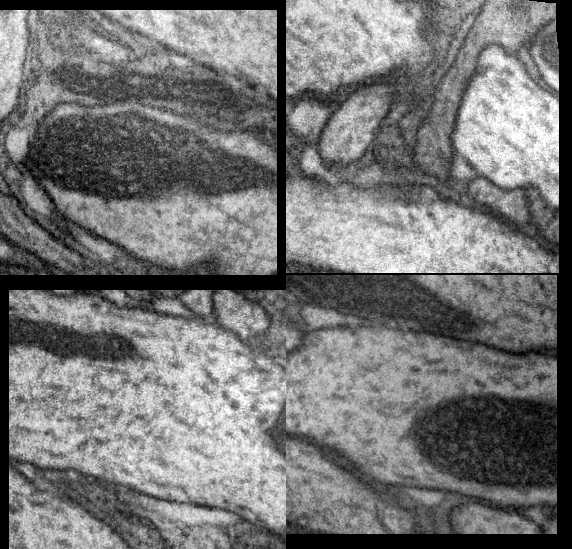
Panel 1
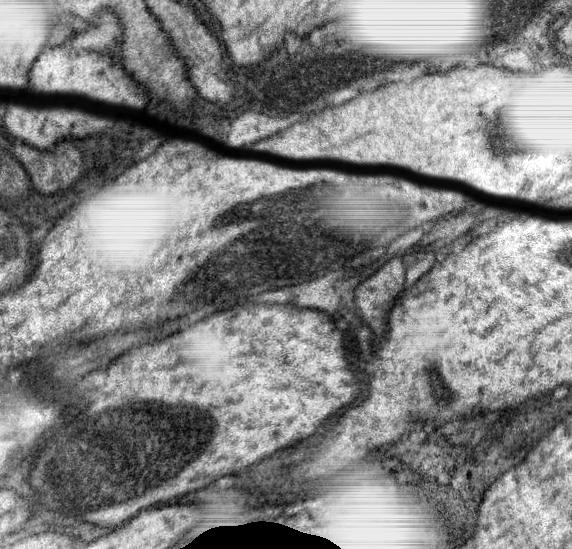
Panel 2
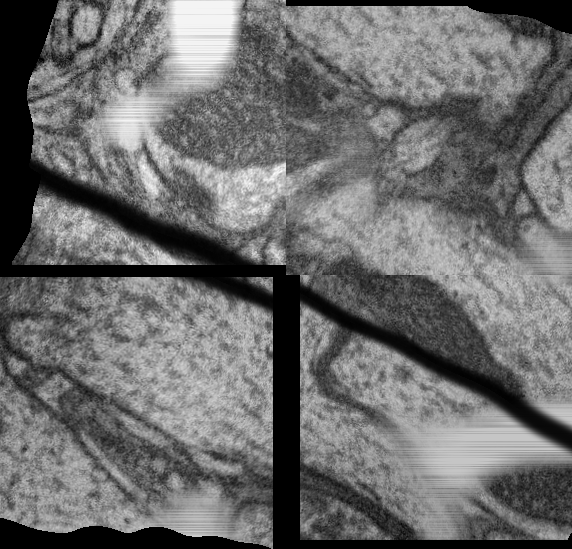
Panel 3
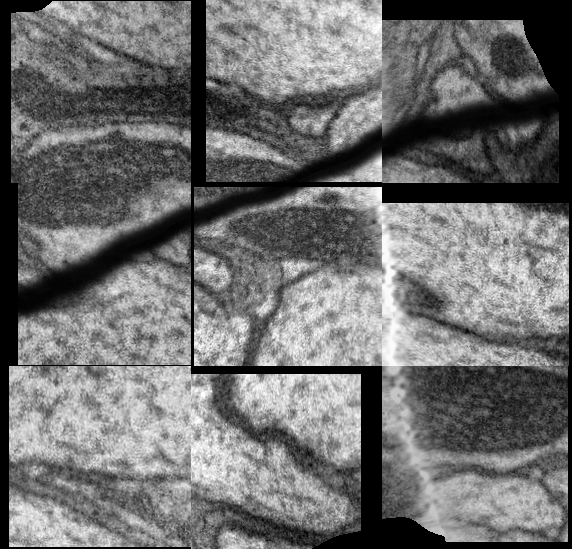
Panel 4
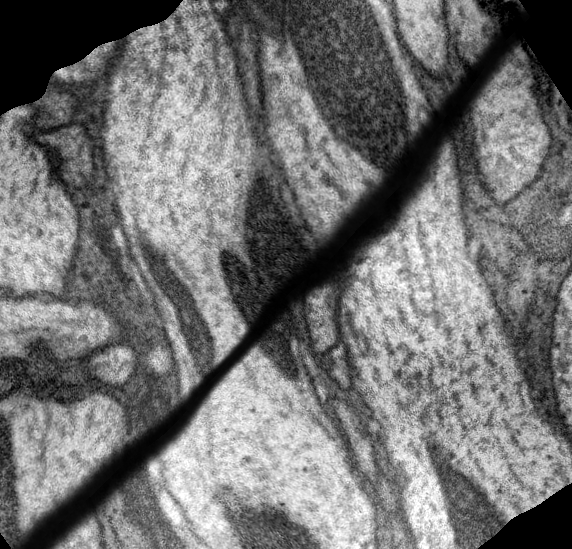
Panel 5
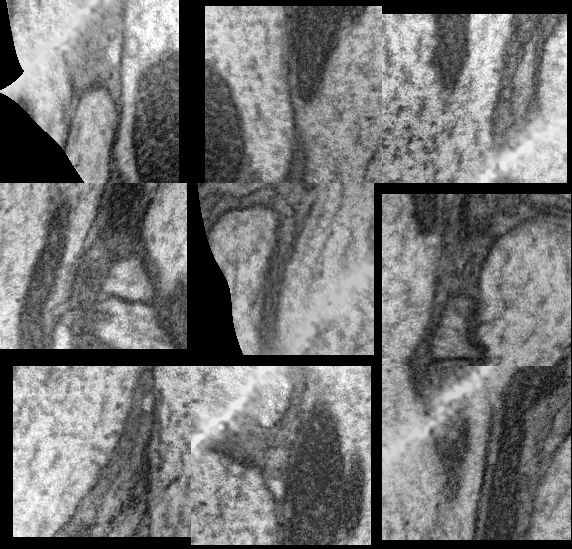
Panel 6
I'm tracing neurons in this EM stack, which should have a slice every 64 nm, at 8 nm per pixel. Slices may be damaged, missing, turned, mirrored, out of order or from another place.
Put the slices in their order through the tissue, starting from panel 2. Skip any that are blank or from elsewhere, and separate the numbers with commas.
2, 5, 6, 4, 1, 3

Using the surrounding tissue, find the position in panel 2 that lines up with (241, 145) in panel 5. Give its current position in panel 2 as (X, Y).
(121, 320)

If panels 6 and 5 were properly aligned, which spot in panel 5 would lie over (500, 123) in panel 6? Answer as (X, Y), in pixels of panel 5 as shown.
(358, 407)

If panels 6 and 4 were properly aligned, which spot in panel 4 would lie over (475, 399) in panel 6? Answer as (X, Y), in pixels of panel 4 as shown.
(53, 143)

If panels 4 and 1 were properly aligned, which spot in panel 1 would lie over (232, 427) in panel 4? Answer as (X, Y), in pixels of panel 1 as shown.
(277, 460)

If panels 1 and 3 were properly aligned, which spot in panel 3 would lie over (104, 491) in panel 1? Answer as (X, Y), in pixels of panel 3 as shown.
(92, 404)

